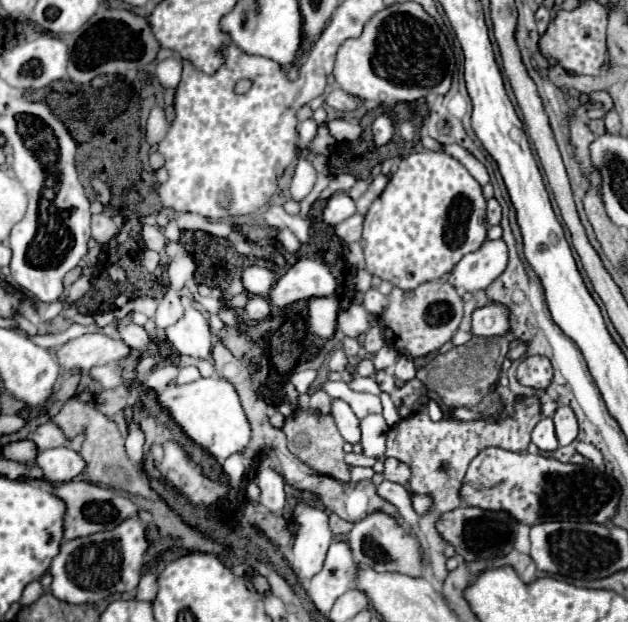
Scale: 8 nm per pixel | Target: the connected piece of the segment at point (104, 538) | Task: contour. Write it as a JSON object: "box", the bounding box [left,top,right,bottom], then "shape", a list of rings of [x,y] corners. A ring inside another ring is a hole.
{"box":[49,517,149,605],"shape":[[[137,517],[123,521],[111,531],[101,531],[89,537],[65,541],[61,545],[59,555],[53,559],[49,567],[49,573],[53,577],[51,593],[57,599],[75,605],[99,603],[123,591],[133,593],[141,579],[143,555],[147,547],[149,543],[145,539],[145,527]]]}

